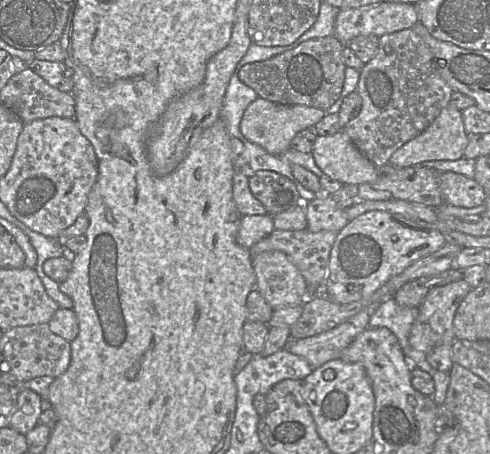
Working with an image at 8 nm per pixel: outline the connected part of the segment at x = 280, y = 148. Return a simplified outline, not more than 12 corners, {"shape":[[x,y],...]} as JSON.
{"shape":[[258,97],[240,130],[279,156],[298,132],[326,111],[284,106]]}

